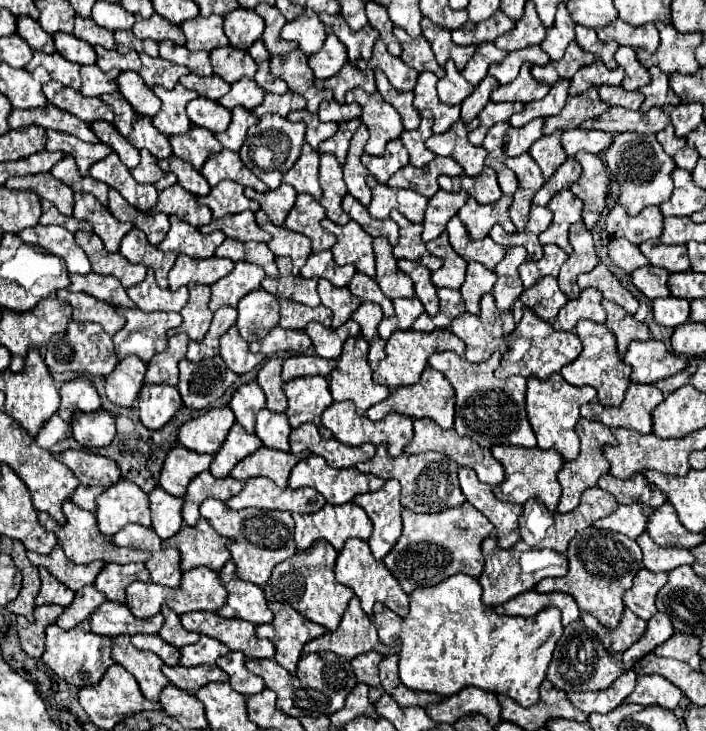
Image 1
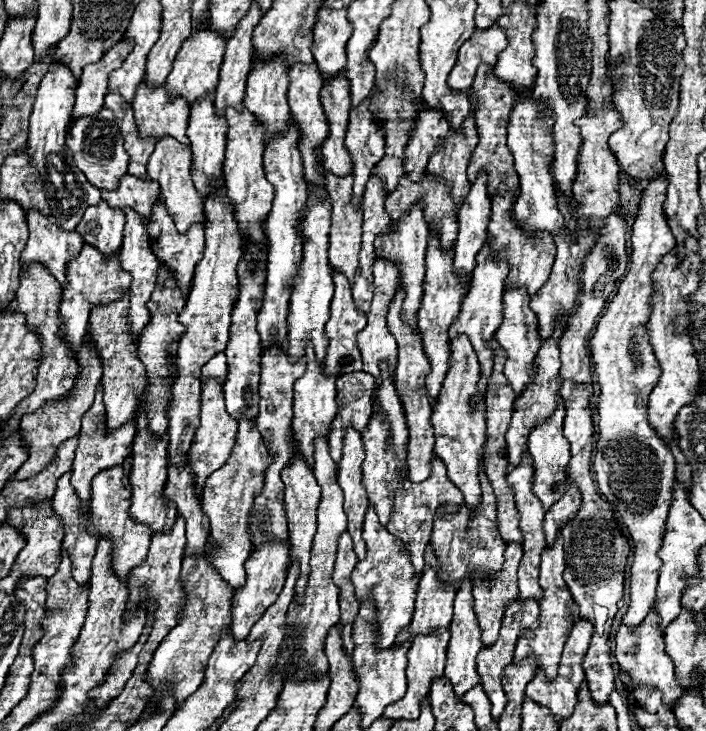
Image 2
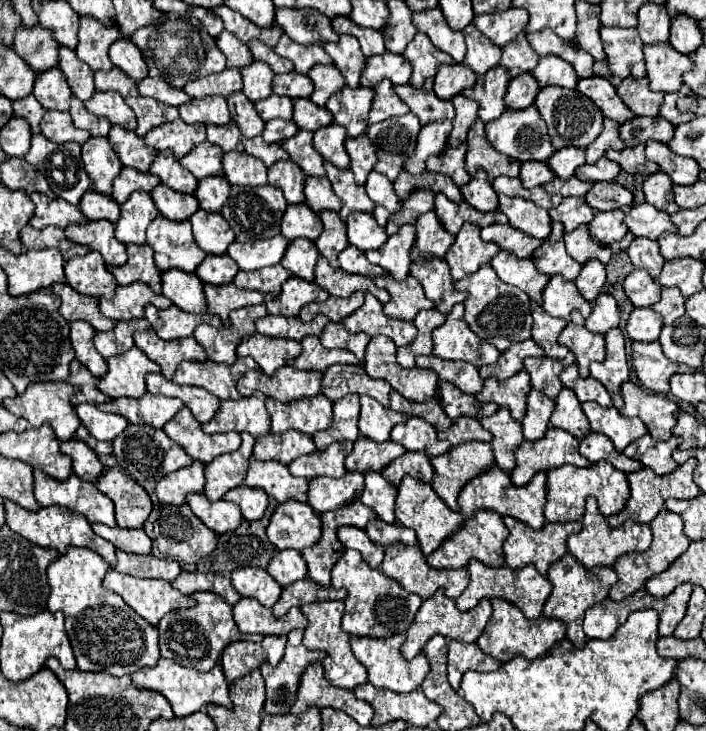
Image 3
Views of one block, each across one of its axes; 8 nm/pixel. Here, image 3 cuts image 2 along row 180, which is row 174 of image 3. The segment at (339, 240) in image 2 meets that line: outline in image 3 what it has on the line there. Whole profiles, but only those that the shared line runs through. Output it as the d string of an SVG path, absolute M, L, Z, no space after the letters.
M324 162L324 168L326 168L326 178L330 180L336 196L342 200L342 210L340 210L342 220L346 220L346 216L356 210L372 212L372 208L374 208L372 200L364 192L364 186L354 182L354 176L350 170L336 168L330 162Z

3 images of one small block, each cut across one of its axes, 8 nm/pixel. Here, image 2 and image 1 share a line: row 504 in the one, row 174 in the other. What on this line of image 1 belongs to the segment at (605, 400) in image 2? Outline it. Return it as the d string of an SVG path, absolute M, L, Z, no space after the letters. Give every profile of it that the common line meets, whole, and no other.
M624 132L614 134L612 146L606 150L606 164L612 172L612 180L620 184L620 198L618 204L624 204L630 216L638 214L646 206L658 206L668 200L672 194L672 170L676 164L672 164L672 158L660 148L656 136L636 134L636 132Z

